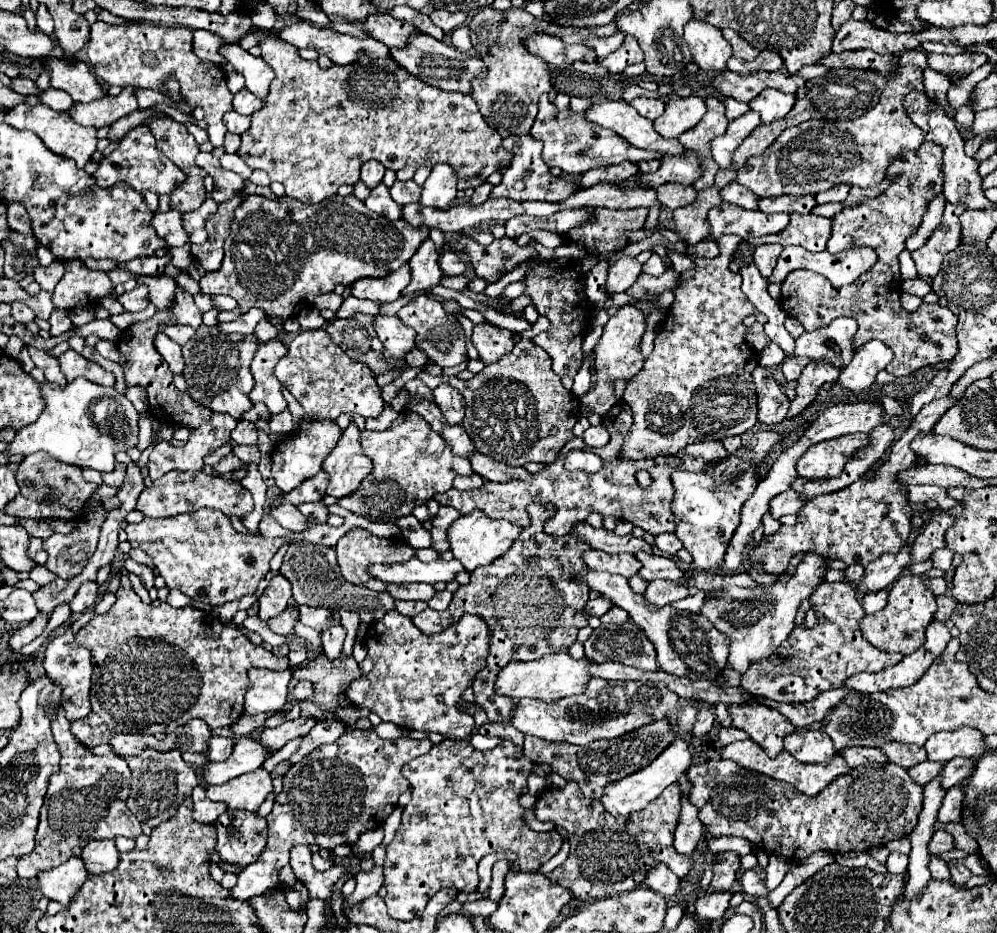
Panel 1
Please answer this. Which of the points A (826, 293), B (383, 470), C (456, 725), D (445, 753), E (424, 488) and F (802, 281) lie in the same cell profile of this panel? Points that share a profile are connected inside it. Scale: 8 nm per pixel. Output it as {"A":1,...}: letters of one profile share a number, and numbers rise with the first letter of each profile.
{"A":1,"B":2,"C":3,"D":4,"E":2,"F":1}

